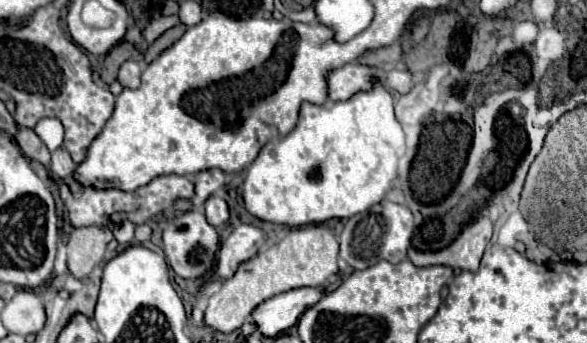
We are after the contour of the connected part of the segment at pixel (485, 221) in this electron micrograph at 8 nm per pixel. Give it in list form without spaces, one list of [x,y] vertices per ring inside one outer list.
[[[480,216],[472,224],[468,224],[450,246],[438,252],[418,252],[410,248],[408,258],[416,266],[444,264],[444,266],[476,272],[480,268],[482,254],[490,244],[492,232],[494,232],[494,222],[488,216]]]

